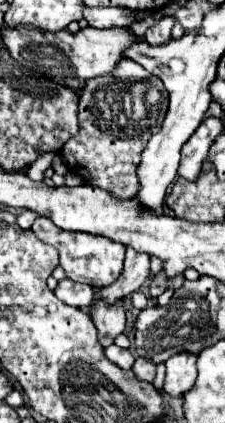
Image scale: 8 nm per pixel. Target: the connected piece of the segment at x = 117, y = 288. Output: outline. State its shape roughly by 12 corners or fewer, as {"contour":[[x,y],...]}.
{"contour":[[126,247],[123,274],[97,298],[115,302],[149,276],[149,254]]}

